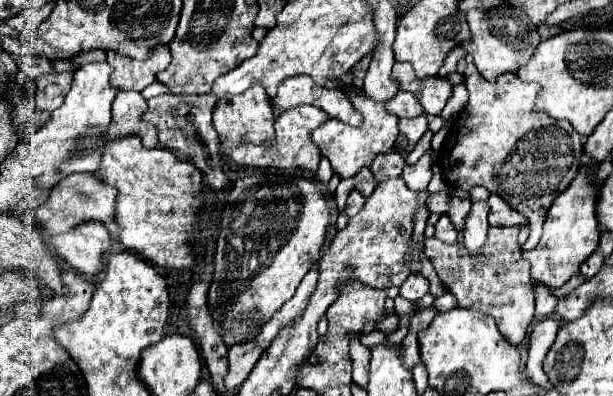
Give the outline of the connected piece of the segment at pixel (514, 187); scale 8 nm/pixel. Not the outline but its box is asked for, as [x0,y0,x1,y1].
[441,63,581,251]

